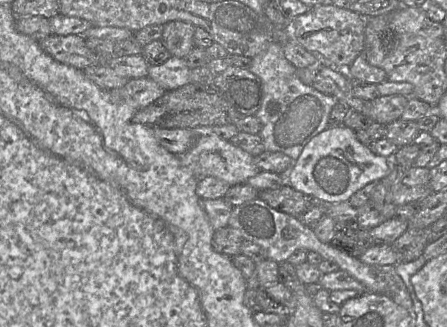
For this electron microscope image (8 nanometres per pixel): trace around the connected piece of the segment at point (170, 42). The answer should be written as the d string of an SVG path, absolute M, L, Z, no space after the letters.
M170 21L163 25L161 41L171 56L185 58L195 47L195 26L184 21Z

